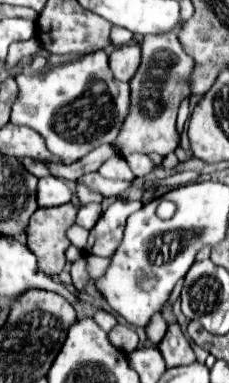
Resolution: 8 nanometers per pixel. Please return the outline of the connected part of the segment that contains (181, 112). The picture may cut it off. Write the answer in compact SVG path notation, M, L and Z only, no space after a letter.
M189 97L186 99L182 99L182 105L180 105L177 116L177 129L178 133L182 134L184 130L184 125L190 116L190 108L189 108Z

